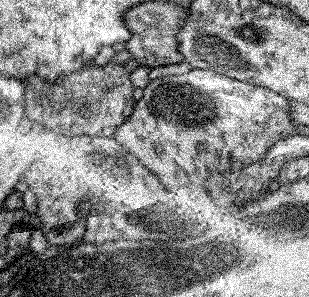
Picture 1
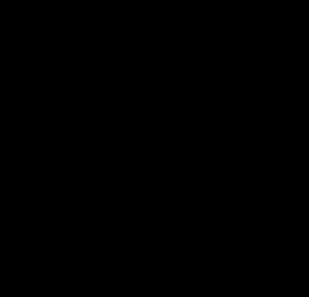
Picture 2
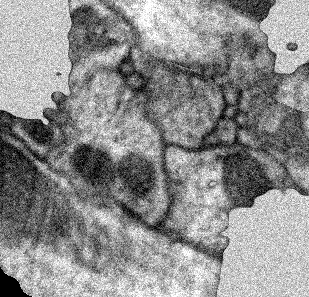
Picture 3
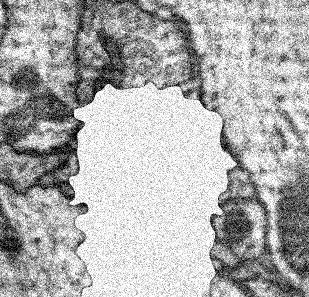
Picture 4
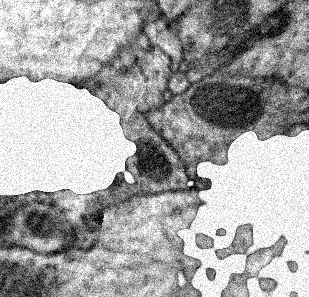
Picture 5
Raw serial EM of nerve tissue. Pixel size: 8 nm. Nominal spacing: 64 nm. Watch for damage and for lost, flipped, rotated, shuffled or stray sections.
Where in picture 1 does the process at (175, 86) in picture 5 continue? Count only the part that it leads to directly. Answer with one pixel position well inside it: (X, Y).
(139, 77)

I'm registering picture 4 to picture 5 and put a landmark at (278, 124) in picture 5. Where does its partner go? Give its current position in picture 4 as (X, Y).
(106, 11)

